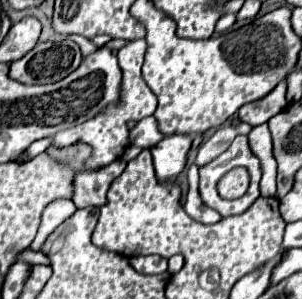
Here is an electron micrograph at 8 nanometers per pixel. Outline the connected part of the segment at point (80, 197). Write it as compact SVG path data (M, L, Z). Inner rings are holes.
M112 163L100 171L86 171L76 175L74 205L76 207L102 207L112 181L124 171L124 163Z

